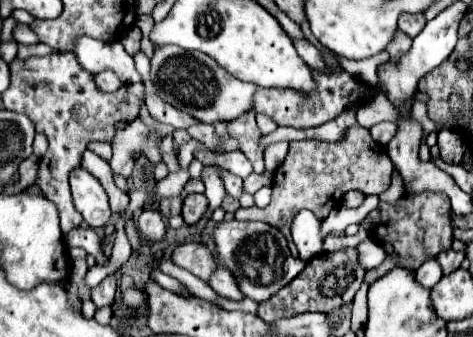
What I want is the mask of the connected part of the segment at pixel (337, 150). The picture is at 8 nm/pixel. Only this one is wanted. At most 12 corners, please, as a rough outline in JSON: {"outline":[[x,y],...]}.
{"outline":[[358,124],[338,142],[290,142],[266,208],[238,208],[290,238],[348,190],[382,194],[394,164]]}

